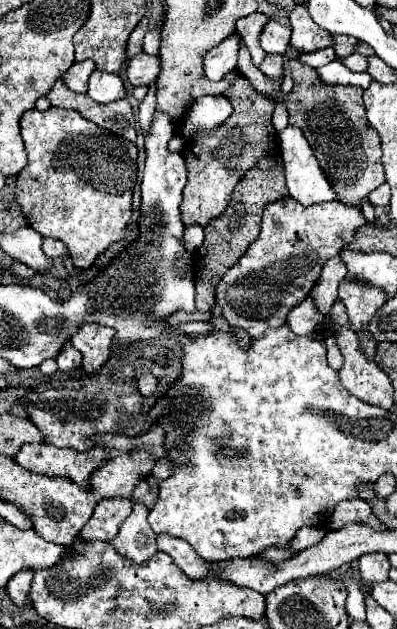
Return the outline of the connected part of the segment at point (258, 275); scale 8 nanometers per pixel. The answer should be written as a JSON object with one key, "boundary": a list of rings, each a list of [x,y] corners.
{"boundary":[[[288,196],[288,198],[268,204],[262,214],[260,236],[250,244],[246,254],[222,276],[222,280],[216,286],[216,300],[228,324],[248,330],[252,338],[262,338],[266,330],[284,326],[288,312],[296,308],[308,296],[310,288],[320,276],[324,262],[336,256],[340,248],[346,246],[346,242],[350,244],[358,228],[364,224],[366,224],[366,218],[360,208],[350,206],[350,204],[340,204],[338,200],[322,202],[322,204],[314,204],[306,208]]]}

